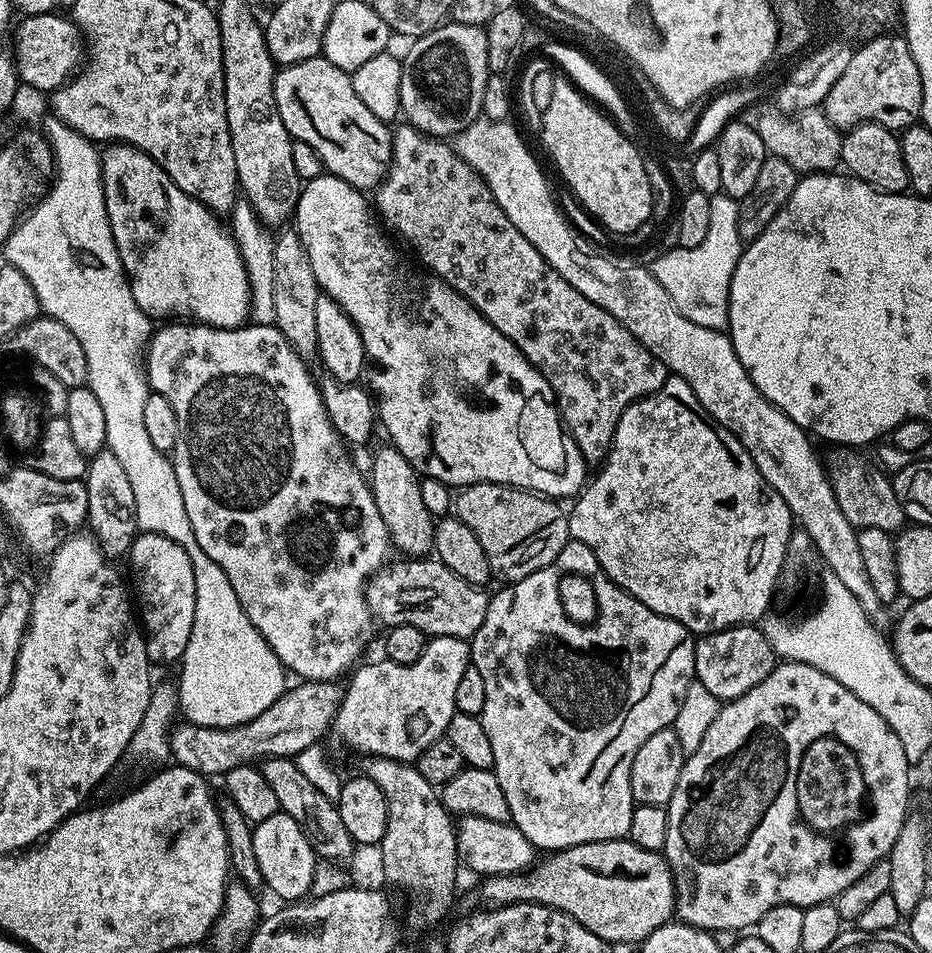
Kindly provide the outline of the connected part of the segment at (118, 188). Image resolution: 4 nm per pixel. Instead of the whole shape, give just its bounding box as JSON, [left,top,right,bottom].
[100,142,251,328]

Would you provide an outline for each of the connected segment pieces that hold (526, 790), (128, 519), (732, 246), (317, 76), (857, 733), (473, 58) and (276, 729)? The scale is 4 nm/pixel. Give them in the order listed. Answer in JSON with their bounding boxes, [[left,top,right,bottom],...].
[[470,539,697,854],[83,447,138,557],[650,194,746,330],[274,54,392,190],[662,660,910,934],[400,22,489,138],[168,680,344,778]]

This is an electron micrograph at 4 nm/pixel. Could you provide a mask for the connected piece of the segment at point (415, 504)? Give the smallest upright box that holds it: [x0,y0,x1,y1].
[370,446,436,558]

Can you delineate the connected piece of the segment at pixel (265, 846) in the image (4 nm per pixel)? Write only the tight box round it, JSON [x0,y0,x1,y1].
[252,811,318,902]

